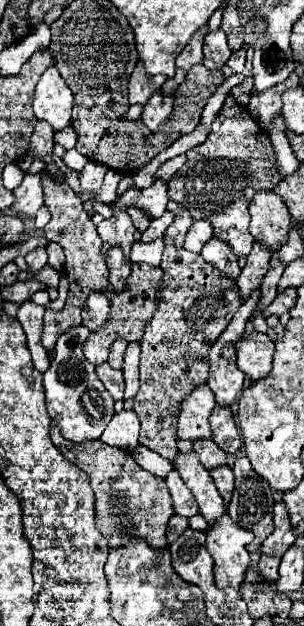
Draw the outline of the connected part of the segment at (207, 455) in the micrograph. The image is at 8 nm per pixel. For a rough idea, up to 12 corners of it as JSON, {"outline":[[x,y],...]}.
{"outline":[[194,441],[200,463],[210,471],[226,465],[226,453],[212,441]]}

